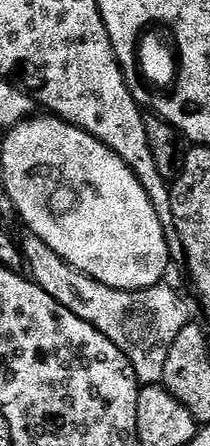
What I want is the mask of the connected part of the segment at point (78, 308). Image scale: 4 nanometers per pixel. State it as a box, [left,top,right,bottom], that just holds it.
[18,230,190,385]

